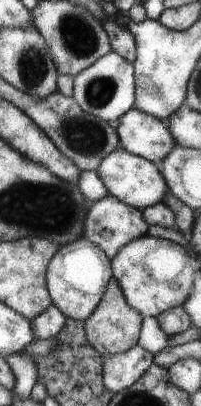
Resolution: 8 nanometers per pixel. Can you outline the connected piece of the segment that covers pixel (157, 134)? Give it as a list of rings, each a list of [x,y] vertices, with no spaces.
[[[132,107],[132,109],[126,111],[118,122],[116,122],[115,126],[118,137],[121,139],[120,147],[134,155],[142,156],[144,159],[150,160],[155,164],[161,163],[162,159],[166,159],[170,151],[173,151],[174,147],[178,146],[165,121],[144,111],[140,111],[136,107]]]

